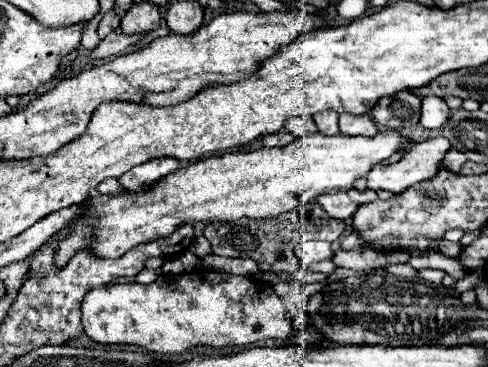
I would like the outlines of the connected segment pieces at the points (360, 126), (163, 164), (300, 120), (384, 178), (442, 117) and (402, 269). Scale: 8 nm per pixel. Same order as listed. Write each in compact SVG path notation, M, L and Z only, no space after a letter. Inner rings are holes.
M341 114L339 116L339 130L343 134L361 134L361 136L373 136L377 132L377 126L375 122L367 116L367 114L361 114L361 116L353 116L353 114Z
M171 158L149 160L147 164L141 164L139 168L131 168L131 172L125 172L117 180L125 190L141 192L143 186L149 186L149 184L161 180L163 176L167 176L169 172L175 172L177 168L181 168L179 160L171 160Z
M311 116L291 118L291 120L285 122L285 128L287 128L287 131L295 138L303 138L303 136L307 136L307 134L311 134L311 132L317 130L317 126L315 126L315 122L313 122Z
M429 138L425 142L415 144L403 158L395 164L377 164L367 174L367 186L371 190L389 190L389 192L403 192L409 186L429 180L439 172L445 152L451 144L443 138Z
M425 96L421 98L421 124L423 128L441 128L449 116L449 106L443 102L443 98L437 96Z
M393 264L387 268L393 276L399 276L399 278L405 278L405 280L417 280L419 274L417 270L413 270L409 264Z

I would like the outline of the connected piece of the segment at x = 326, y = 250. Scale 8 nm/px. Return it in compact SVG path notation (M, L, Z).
M301 242L295 246L295 255L303 266L333 258L333 248L329 242Z

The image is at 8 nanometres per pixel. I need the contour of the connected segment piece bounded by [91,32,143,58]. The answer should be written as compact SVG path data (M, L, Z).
M107 34L103 40L99 40L97 48L91 50L91 58L109 58L109 56L117 56L119 52L127 50L131 44L143 40L143 34L135 34L135 36L127 36L127 34Z

